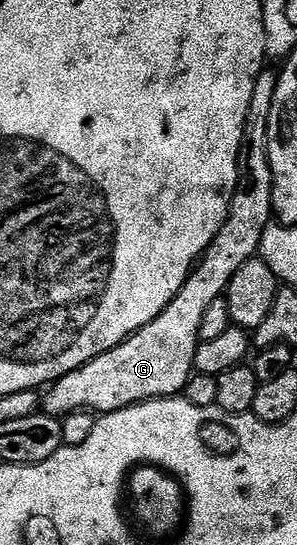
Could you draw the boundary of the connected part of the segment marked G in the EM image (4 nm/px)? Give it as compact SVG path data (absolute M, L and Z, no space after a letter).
M265 68L254 84L254 96L250 96L250 112L246 116L246 124L242 132L242 144L238 148L238 184L234 184L234 196L230 200L230 212L226 212L226 224L214 236L214 240L200 257L182 288L174 296L174 300L150 324L146 324L138 332L134 332L122 344L110 348L110 352L102 352L85 366L74 368L74 372L63 374L47 387L42 398L42 410L45 414L63 416L75 410L87 410L97 415L113 414L122 408L137 406L140 402L149 402L151 398L171 398L183 391L186 380L196 364L196 350L200 346L200 329L205 313L214 300L224 297L230 280L234 280L234 272L242 268L251 258L257 257L262 244L262 236L273 221L272 208L272 169L268 155L268 133L270 132L270 108L274 104L277 71Z

